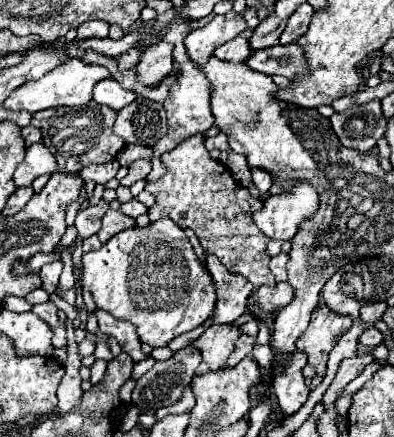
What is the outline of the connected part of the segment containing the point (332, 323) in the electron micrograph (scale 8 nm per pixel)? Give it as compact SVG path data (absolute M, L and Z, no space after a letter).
M326 305L314 309L312 319L304 335L298 337L296 347L308 355L308 363L302 369L304 377L314 377L314 373L326 373L328 353L336 341L350 329L352 317L338 315Z

